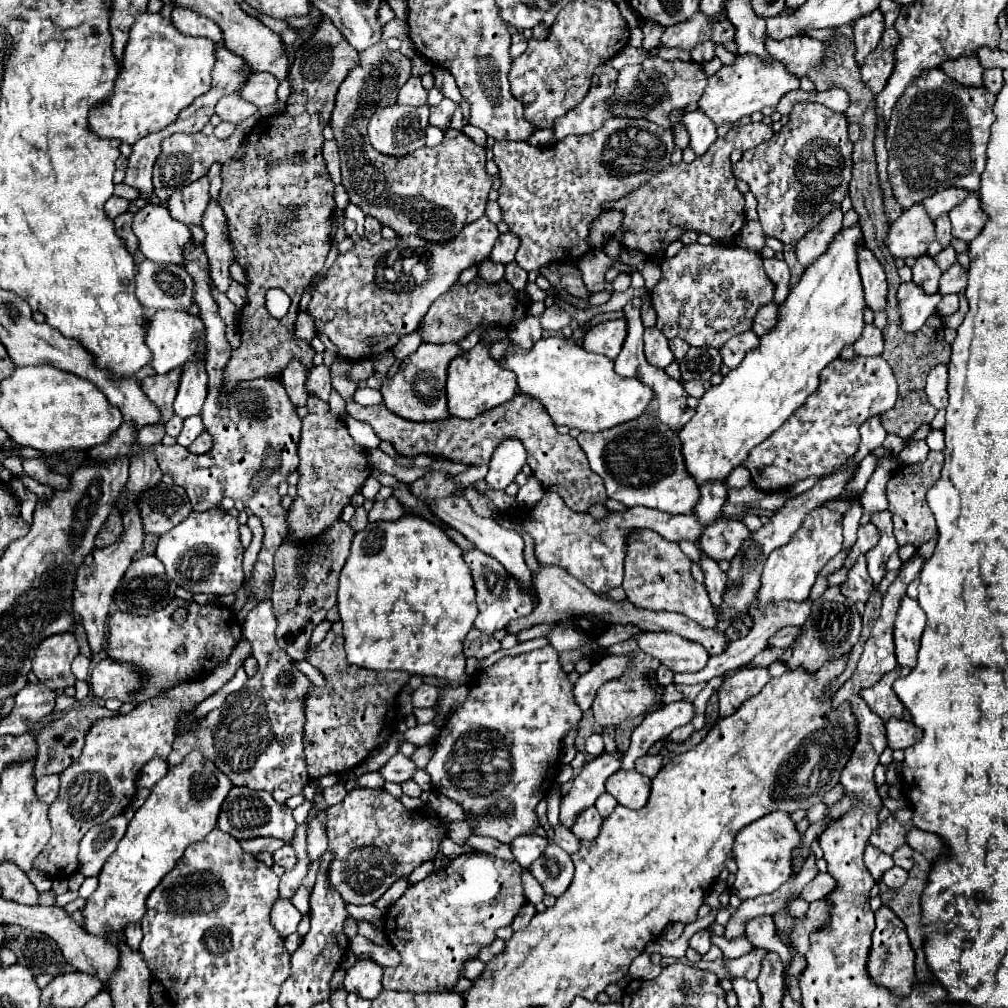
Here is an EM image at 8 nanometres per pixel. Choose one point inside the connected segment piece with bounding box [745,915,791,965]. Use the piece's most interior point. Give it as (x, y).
(760, 931)

